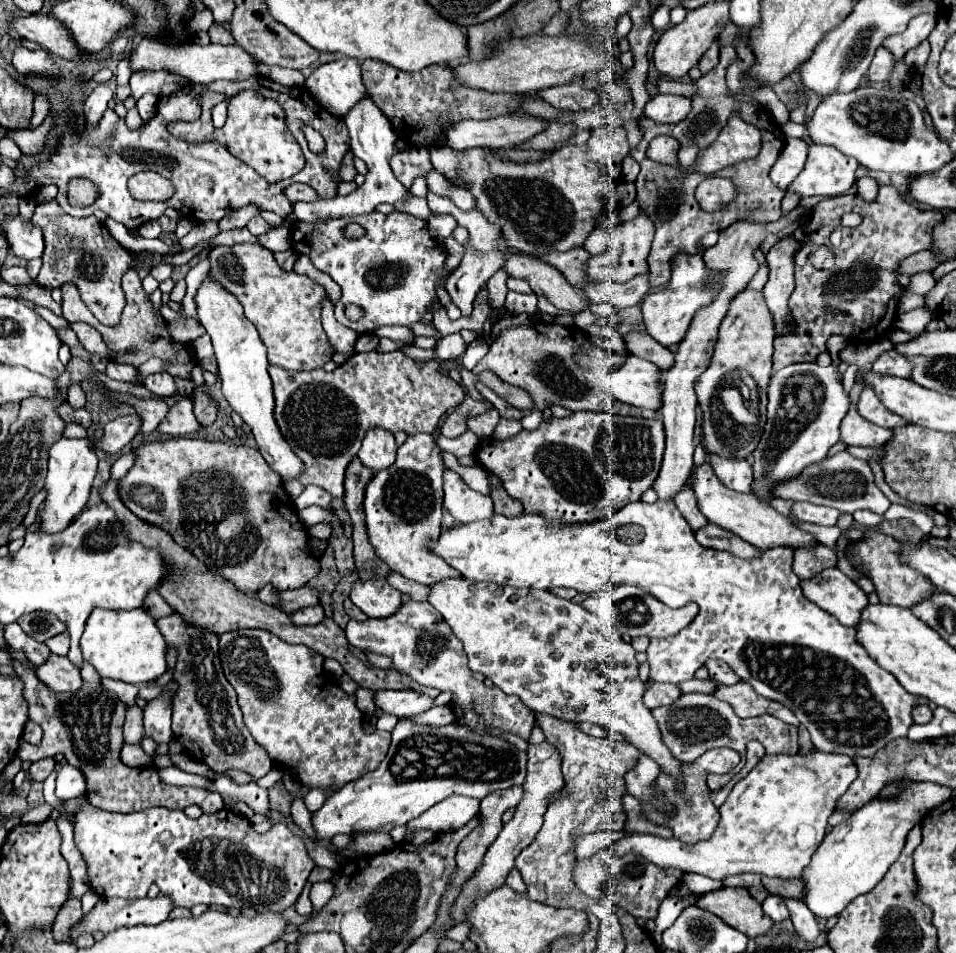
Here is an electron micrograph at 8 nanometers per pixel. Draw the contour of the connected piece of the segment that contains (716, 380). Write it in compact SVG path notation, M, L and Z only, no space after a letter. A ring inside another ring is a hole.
M755 290L739 292L739 296L735 296L735 300L729 306L727 316L723 318L723 322L719 326L719 338L717 338L711 362L695 384L695 392L697 392L697 398L699 398L701 412L703 412L701 438L703 438L703 446L705 446L707 454L733 456L737 460L747 460L747 456L753 454L753 450L757 448L759 438L761 438L763 428L765 428L765 404L767 404L765 388L767 388L769 376L771 376L773 338L775 338L773 320L771 320L771 312L769 312L769 308L763 300L763 294L755 292ZM735 370L751 374L755 384L757 384L759 396L757 396L755 408L749 406L749 412L753 412L757 420L751 422L751 424L739 424L727 412L727 408L721 404L721 398L719 398L721 392L723 392L725 376L735 372Z

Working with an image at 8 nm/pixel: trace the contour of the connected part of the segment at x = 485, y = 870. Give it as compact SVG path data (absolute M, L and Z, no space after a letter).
M545 740L541 744L529 744L527 754L529 754L529 764L527 764L527 780L523 784L523 798L517 804L511 822L503 824L503 830L499 832L497 840L487 850L487 856L483 860L483 866L479 868L479 872L463 886L463 892L459 894L459 900L455 902L455 908L453 908L453 925L466 921L467 910L471 904L474 904L475 899L483 896L485 892L491 892L505 884L509 870L515 866L515 856L535 840L535 836L543 824L547 806L551 804L551 796L563 788L561 756L559 756L559 750L551 742Z

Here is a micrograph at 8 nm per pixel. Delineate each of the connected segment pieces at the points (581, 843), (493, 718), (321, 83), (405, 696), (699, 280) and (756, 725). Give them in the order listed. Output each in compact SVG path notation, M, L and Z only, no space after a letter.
M595 832L595 834L575 836L573 838L575 854L577 854L577 858L587 858L587 856L599 852L601 848L605 848L609 844L617 844L621 838L625 838L629 834L631 832Z
M409 600L399 608L399 612L383 620L349 620L345 636L355 648L389 656L393 660L393 666L399 672L409 674L415 682L439 688L443 692L453 692L451 706L457 714L457 722L469 726L473 732L485 734L487 726L495 726L525 740L529 738L535 724L535 714L517 696L507 696L499 688L487 688L483 684L485 676L481 672L473 672L467 666L463 646L459 644L459 640L455 640L455 636L451 636L451 630L447 628L443 616L429 602Z
M337 60L313 70L307 78L311 96L333 116L343 118L353 106L367 98L357 60Z
M381 690L375 694L375 704L379 710L397 718L411 718L427 712L433 706L433 698L413 690Z
M681 254L673 260L673 274L671 274L667 288L663 290L663 296L655 296L655 292L653 294L649 292L643 298L645 330L661 346L665 346L665 348L677 346L683 340L695 312L699 308L703 308L703 304L709 304L715 298L715 292L719 292L719 284L709 286L709 274L711 272L707 272L707 266L703 264L703 258L699 254L695 254L695 256Z
M683 694L675 704L655 708L653 716L661 728L663 742L673 752L673 756L685 764L693 764L703 752L707 752L709 748L719 748L719 746L729 746L737 750L741 756L745 756L745 744L749 740L761 742L767 754L797 754L799 752L795 726L789 726L771 714L743 720L733 714L733 708L727 702L721 702L715 696L707 696L707 694Z

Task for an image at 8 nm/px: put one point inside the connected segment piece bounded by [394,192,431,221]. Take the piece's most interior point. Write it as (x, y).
(418, 207)

